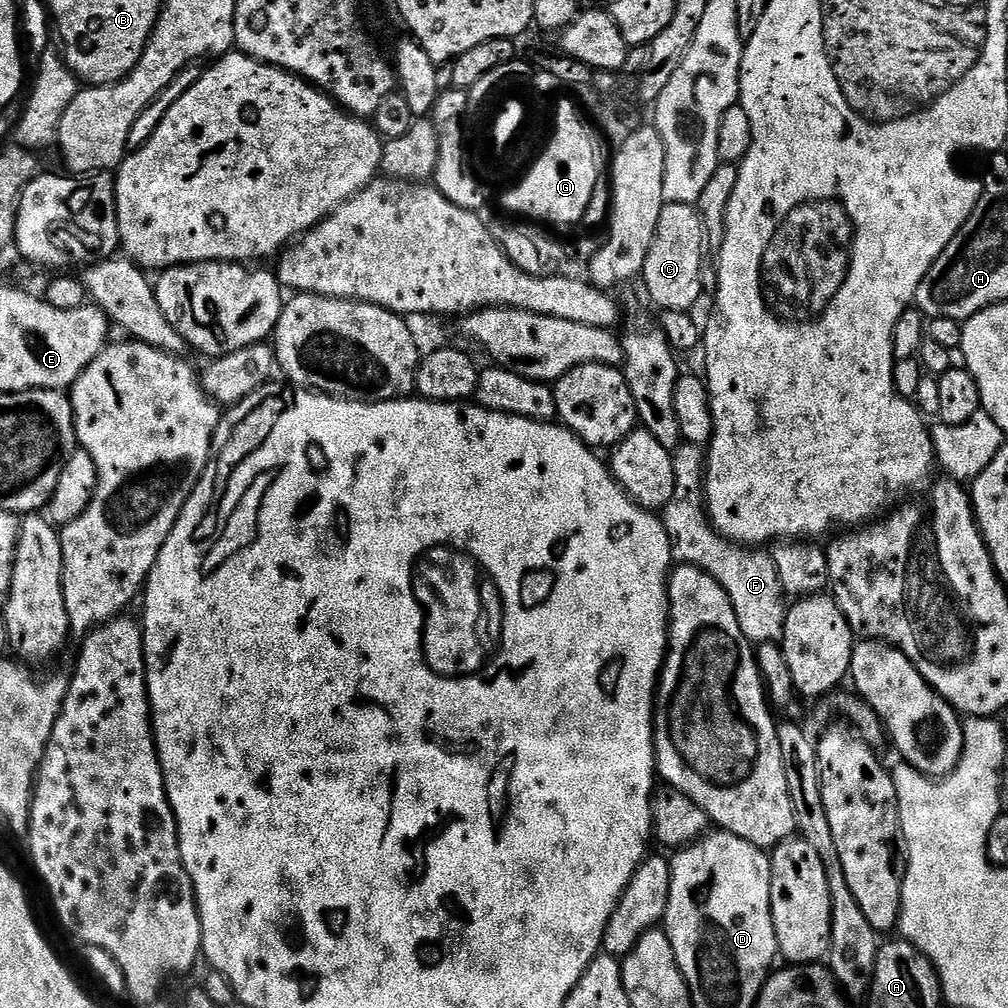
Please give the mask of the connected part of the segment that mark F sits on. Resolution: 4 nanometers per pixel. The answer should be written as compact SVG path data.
M682 442L671 449L671 453L674 462L674 494L662 509L662 519L670 538L673 561L677 565L693 564L718 581L734 606L734 614L738 614L738 626L742 626L742 634L746 634L753 645L779 641L784 635L786 593L771 555L764 550L734 544L713 528L704 502L705 449L698 444Z

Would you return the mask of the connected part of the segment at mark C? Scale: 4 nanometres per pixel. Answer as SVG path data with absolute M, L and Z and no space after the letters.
M665 204L662 214L658 214L658 226L654 234L654 242L650 246L650 254L646 254L646 262L642 273L644 288L648 296L660 310L682 310L687 312L695 309L700 295L704 292L704 280L700 271L704 268L704 231L706 225L700 213L690 204Z

